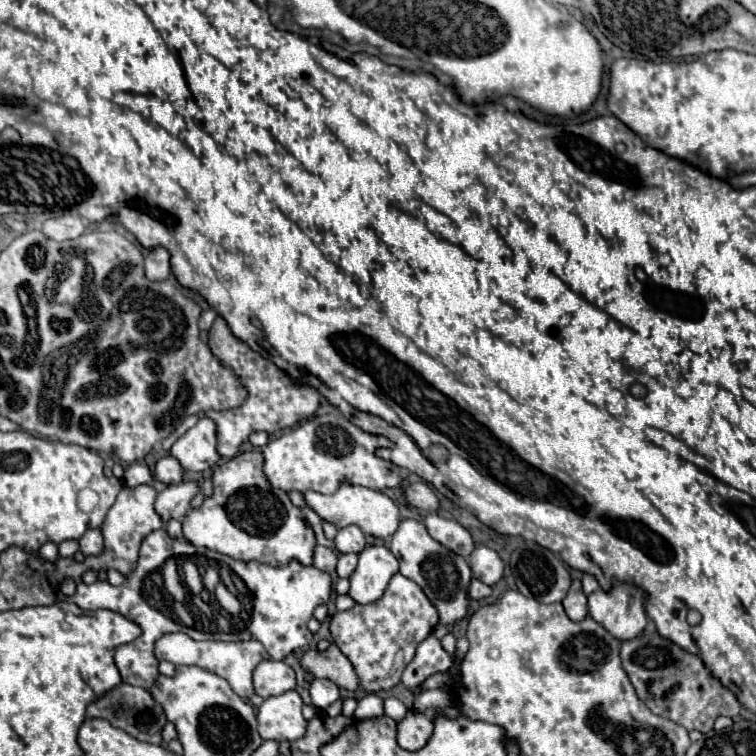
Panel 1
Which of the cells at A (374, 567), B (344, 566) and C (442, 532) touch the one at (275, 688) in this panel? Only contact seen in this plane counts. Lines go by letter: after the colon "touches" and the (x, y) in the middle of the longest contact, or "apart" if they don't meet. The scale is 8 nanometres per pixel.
A: apart
B: apart
C: apart

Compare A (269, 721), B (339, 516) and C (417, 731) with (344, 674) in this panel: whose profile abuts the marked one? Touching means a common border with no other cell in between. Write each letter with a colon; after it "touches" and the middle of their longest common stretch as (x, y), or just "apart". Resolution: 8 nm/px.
A: apart
B: apart
C: apart

